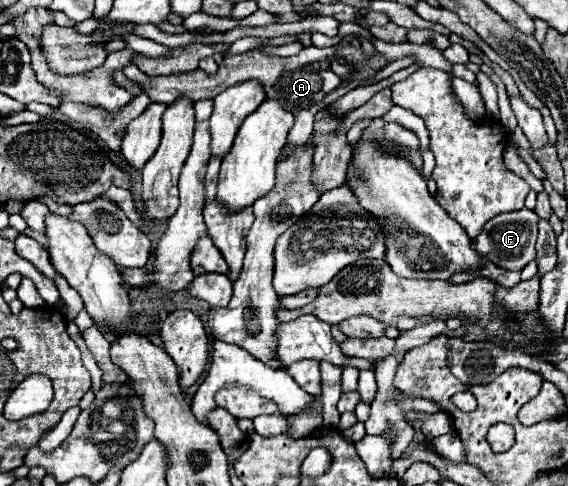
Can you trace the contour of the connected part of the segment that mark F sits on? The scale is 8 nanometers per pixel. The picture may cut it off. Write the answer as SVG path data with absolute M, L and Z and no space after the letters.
M529 209L501 213L485 223L481 235L475 241L475 249L483 257L487 257L491 263L495 263L497 267L503 267L507 271L521 271L527 263L531 263L535 259L537 223L539 223L539 217L535 215L535 211L529 211Z

